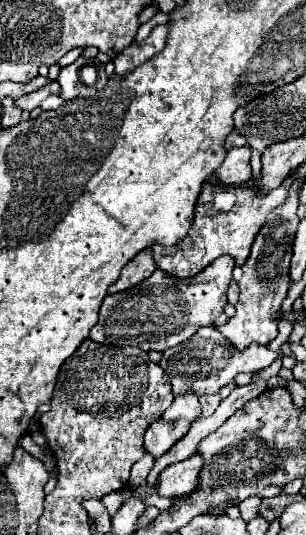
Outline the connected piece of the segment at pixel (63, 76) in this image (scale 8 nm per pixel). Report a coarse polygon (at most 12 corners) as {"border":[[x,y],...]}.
{"border":[[79,57],[59,73],[61,97],[93,97],[107,85],[107,75],[97,65],[97,83],[85,85],[81,69],[91,61]]}

